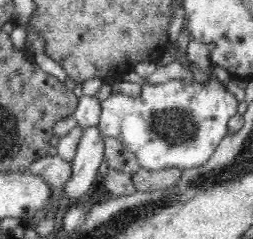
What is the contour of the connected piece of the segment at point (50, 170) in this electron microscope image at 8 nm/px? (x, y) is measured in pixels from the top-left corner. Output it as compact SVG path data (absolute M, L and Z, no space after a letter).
M58 155L42 157L28 170L33 171L33 173L39 173L39 175L45 175L45 177L49 179L53 190L57 188L57 198L59 198L59 200L65 200L63 194L63 192L65 192L65 186L67 186L67 182L73 178L72 162Z

